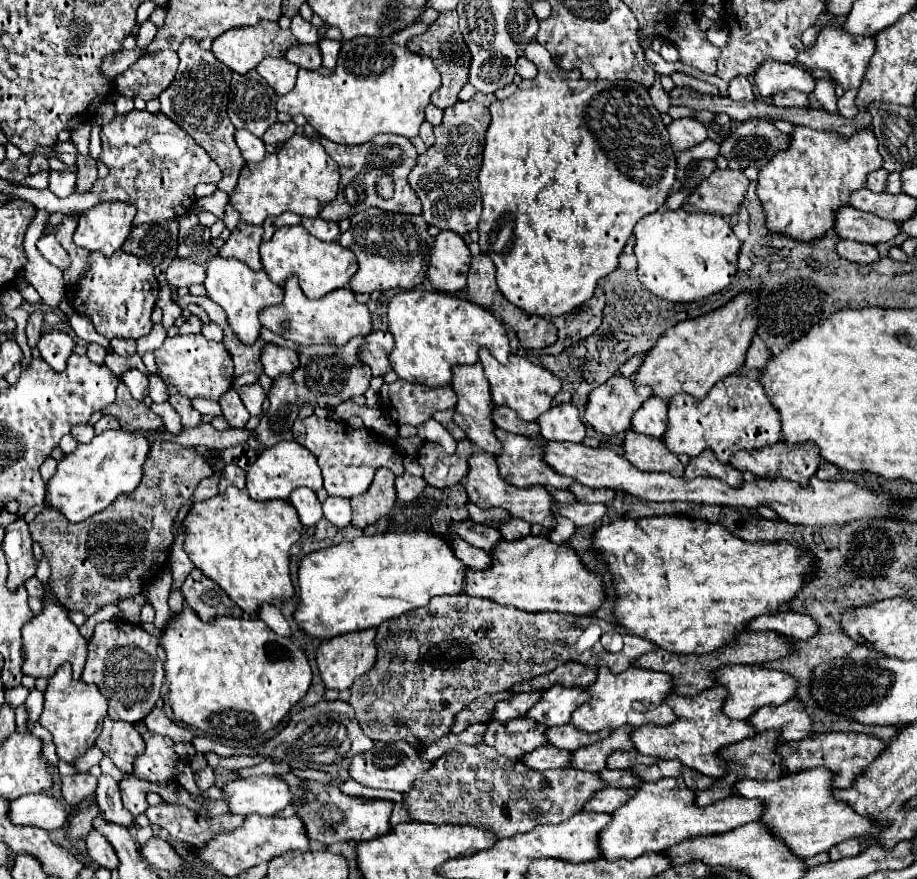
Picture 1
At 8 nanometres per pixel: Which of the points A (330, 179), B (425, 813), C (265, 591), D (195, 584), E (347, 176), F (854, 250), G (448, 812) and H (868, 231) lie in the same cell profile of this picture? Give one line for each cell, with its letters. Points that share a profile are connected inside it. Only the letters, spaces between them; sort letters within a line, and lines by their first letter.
A
B G
C
D
E
F
H

